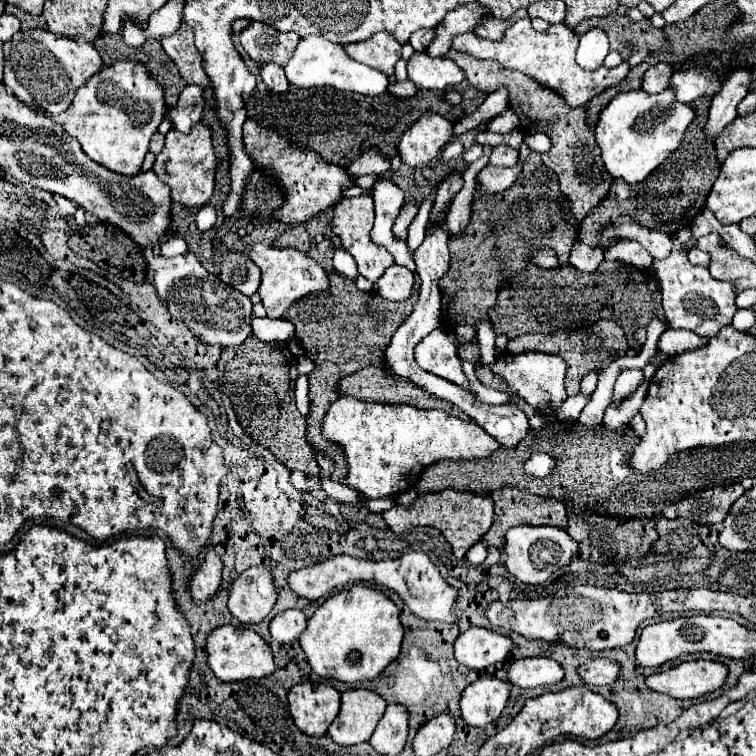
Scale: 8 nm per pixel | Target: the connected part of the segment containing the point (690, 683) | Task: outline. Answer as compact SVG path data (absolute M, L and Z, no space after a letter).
M713 660L681 662L665 672L649 676L649 688L673 698L699 698L725 684L727 666Z

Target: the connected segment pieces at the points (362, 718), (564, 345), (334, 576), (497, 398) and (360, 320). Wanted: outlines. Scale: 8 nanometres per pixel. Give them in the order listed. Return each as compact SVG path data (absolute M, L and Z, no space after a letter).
M347 690L341 694L341 710L327 734L339 746L367 742L385 712L385 700L371 690Z
M599 320L587 328L575 330L575 332L555 332L555 334L523 334L519 338L509 340L507 352L509 354L521 354L521 352L545 352L561 356L567 362L567 376L565 376L565 388L567 394L573 396L579 392L579 380L589 374L591 370L603 370L607 368L617 356L623 356L627 352L627 340L623 334L623 328L615 320Z
M407 552L401 558L395 560L381 560L381 562L369 562L369 560L359 560L353 556L335 556L331 560L319 562L311 568L303 568L303 570L295 570L289 572L287 576L287 584L289 588L307 598L307 600L317 600L321 596L327 596L333 588L337 586L345 586L345 584L359 584L359 582L367 582L367 584L375 584L375 586L383 586L389 588L393 592L399 594L399 598L405 602L405 606L419 618L423 620L439 620L439 622L455 622L457 618L451 612L451 604L457 598L457 592L453 586L449 586L437 566L429 560L427 554L423 552Z
M463 362L463 372L467 374L467 380L469 380L469 390L471 394L475 396L475 400L483 402L483 404L505 404L509 402L509 394L505 392L497 392L497 390L491 390L487 386L483 386L475 374L475 362Z
M331 272L331 290L327 294L311 294L311 298L301 298L295 302L287 314L283 314L285 320L293 322L295 326L295 338L301 344L303 354L313 360L315 368L309 374L309 414L305 416L307 422L307 442L313 450L327 456L333 462L331 480L343 482L343 474L347 474L347 462L343 462L343 452L333 442L325 442L319 434L319 422L331 402L339 398L337 394L337 382L339 378L353 374L365 366L381 366L383 364L383 350L387 348L387 342L395 334L395 330L411 316L417 300L419 300L419 286L415 284L415 292L407 302L383 302L383 308L369 310L369 294L361 292L353 280Z

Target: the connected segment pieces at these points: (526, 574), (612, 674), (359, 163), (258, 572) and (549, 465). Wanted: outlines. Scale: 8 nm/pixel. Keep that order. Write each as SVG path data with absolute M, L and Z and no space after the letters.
M515 526L505 536L505 552L509 558L505 560L505 568L525 584L543 584L557 568L563 568L571 562L573 556L579 554L579 542L573 540L563 528L557 526Z
M587 660L577 668L577 674L589 686L607 686L617 680L619 664L611 660Z
M365 144L361 154L349 164L347 172L353 176L363 176L363 174L379 174L383 170L387 170L391 166L389 158L385 158L383 154L379 154L379 150L375 150L375 146Z
M267 566L247 568L229 588L229 610L243 624L261 622L275 606L277 588Z
M533 452L533 454L525 460L523 468L525 468L525 472L527 472L529 476L533 476L533 478L547 478L547 476L551 476L551 474L555 472L557 462L555 462L555 458L549 456L549 454Z

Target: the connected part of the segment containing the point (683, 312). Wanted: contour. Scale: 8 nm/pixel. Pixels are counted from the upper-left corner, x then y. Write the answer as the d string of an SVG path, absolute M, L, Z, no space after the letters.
M683 230L683 234L677 234L673 238L673 250L671 250L669 258L653 260L655 274L661 280L663 310L665 310L665 316L667 316L671 328L683 328L683 330L691 330L699 336L713 338L723 326L731 324L733 314L737 312L737 306L735 306L737 288L731 282L715 280L707 268L693 266L687 260L687 252L681 248L683 244L691 244L691 248L695 246L695 240L691 238L689 230Z

